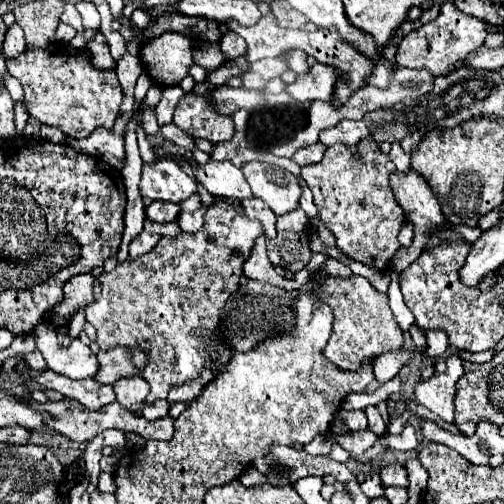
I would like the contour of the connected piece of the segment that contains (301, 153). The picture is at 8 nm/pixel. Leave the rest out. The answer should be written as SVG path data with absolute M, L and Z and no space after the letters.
M316 142L316 144L308 146L308 148L298 150L298 152L294 154L294 160L298 162L298 166L314 164L314 162L320 162L320 160L322 160L322 156L324 156L324 152L326 152L326 150L328 150L328 148L326 148L322 142Z

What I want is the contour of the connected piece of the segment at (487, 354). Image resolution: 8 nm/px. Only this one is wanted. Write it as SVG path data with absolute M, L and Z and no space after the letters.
M490 349L482 351L480 353L471 353L465 351L461 354L458 354L458 356L462 361L467 360L470 362L481 364L490 361L493 358L494 354L495 354L494 350Z

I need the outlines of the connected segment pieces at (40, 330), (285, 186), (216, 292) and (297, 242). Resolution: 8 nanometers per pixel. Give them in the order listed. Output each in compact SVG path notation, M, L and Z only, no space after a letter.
M48 324L36 326L34 338L36 338L36 348L44 354L48 368L72 380L94 378L96 372L100 370L100 362L96 354L80 338L74 338L70 346L64 348L56 342L56 330Z
M248 162L242 166L242 172L252 194L264 200L276 216L284 216L298 208L302 186L292 172L266 162Z
M214 200L212 208L206 210L204 230L196 234L180 234L176 238L164 236L148 254L140 258L128 258L124 260L124 266L116 266L112 272L100 276L102 294L94 304L88 306L86 320L98 332L96 340L100 344L100 350L108 350L116 344L142 346L146 350L148 364L140 376L150 384L150 394L145 400L147 404L152 404L158 398L166 398L172 386L200 376L204 368L212 368L212 372L218 372L218 366L230 362L232 352L220 340L220 334L216 330L220 310L224 308L228 296L236 292L240 284L242 264L260 234L264 234L260 222L240 216L224 200Z
M278 232L278 236L272 242L268 240L268 258L274 266L286 268L294 274L310 262L312 250L304 234Z

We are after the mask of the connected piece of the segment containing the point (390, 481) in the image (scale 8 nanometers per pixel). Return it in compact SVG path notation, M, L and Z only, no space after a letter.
M390 464L390 466L380 468L380 480L382 480L384 488L388 488L388 486L402 486L402 488L406 488L408 486L406 468L400 466L400 464Z

